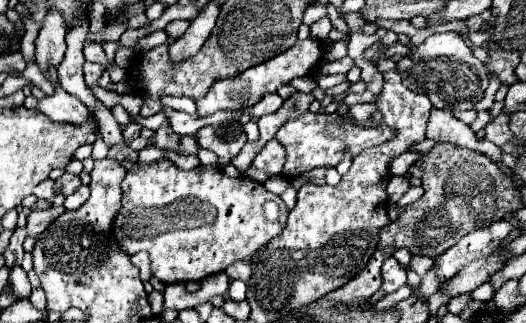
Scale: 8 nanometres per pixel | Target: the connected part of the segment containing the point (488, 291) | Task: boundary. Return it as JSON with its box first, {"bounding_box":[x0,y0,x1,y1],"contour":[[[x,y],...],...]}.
{"bounding_box":[470,282,494,303],"contour":[[[485,282],[474,291],[470,293],[472,299],[481,301],[484,303],[489,302],[494,296],[494,289],[489,282]]]}

